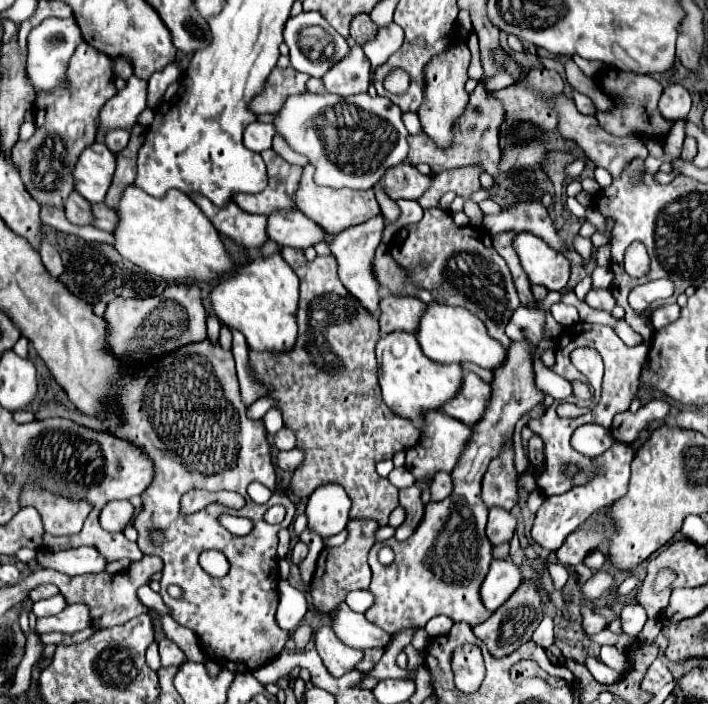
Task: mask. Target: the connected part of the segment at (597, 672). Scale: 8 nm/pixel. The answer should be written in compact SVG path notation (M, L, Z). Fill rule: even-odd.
M591 656L585 660L585 666L587 666L587 670L595 676L595 680L601 682L601 684L613 684L613 682L617 682L617 680L621 678L619 672L615 672L613 668L605 666L601 660L591 658Z

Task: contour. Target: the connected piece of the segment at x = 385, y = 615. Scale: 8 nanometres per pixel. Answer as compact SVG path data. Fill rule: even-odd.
M513 342L505 356L505 364L495 370L487 410L483 418L473 424L473 434L451 472L455 486L451 496L441 502L425 504L421 524L411 538L405 542L389 538L375 544L369 552L369 566L373 570L369 590L375 594L375 604L365 612L365 616L373 624L393 634L401 628L423 626L439 614L453 622L467 622L471 626L477 626L491 616L479 594L481 582L485 580L493 560L493 546L485 536L487 508L481 500L481 480L489 462L497 458L505 450L505 444L513 438L515 424L523 412L533 408L537 402L543 402L543 394L535 390L529 348ZM383 546L389 546L395 552L395 560L389 566L383 566L377 558Z

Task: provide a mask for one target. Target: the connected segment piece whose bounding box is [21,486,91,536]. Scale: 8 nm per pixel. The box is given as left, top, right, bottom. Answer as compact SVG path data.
M25 486L21 506L35 506L43 518L43 526L53 536L71 536L81 532L91 504L87 500L69 500L37 486Z

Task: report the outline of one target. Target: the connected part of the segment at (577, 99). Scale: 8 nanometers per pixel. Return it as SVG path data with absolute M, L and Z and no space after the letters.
M575 92L575 94L573 94L573 102L575 102L577 110L583 110L585 114L595 114L595 104L591 102L591 98Z

